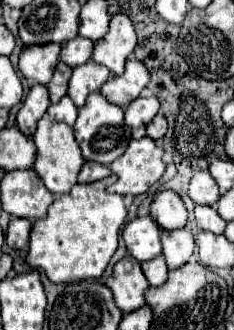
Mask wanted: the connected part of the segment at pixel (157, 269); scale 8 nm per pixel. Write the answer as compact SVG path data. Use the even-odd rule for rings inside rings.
M161 255L155 257L155 259L151 259L151 261L147 261L147 263L143 263L141 267L143 267L143 273L145 273L149 285L159 287L159 285L163 285L163 283L167 281L167 273L169 273L169 269L167 269L165 259L163 259Z

